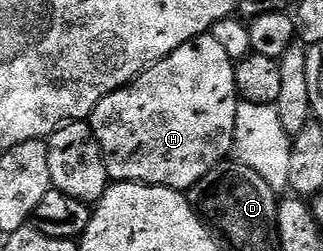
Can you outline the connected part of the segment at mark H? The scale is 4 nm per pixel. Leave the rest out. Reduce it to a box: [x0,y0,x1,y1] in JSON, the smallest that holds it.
[95,33,239,187]

